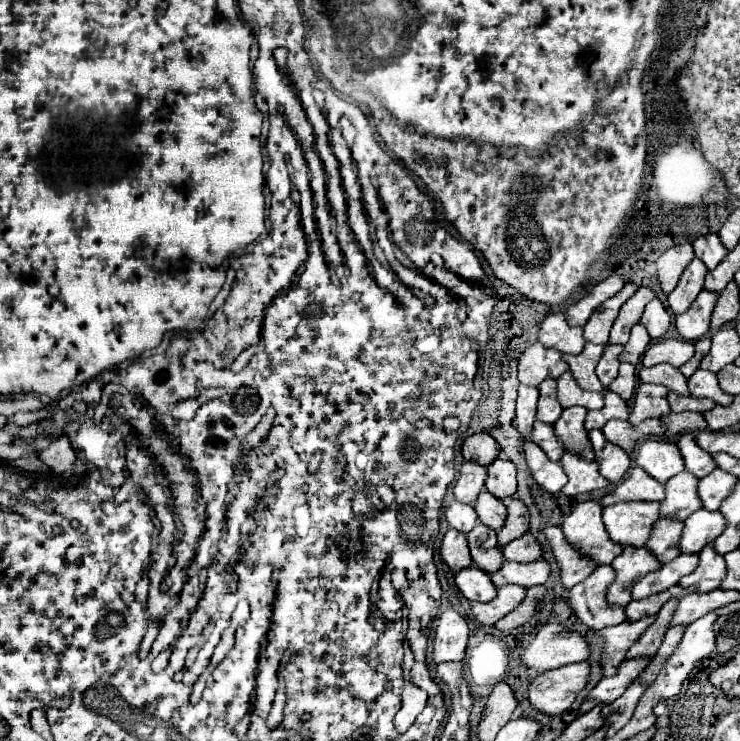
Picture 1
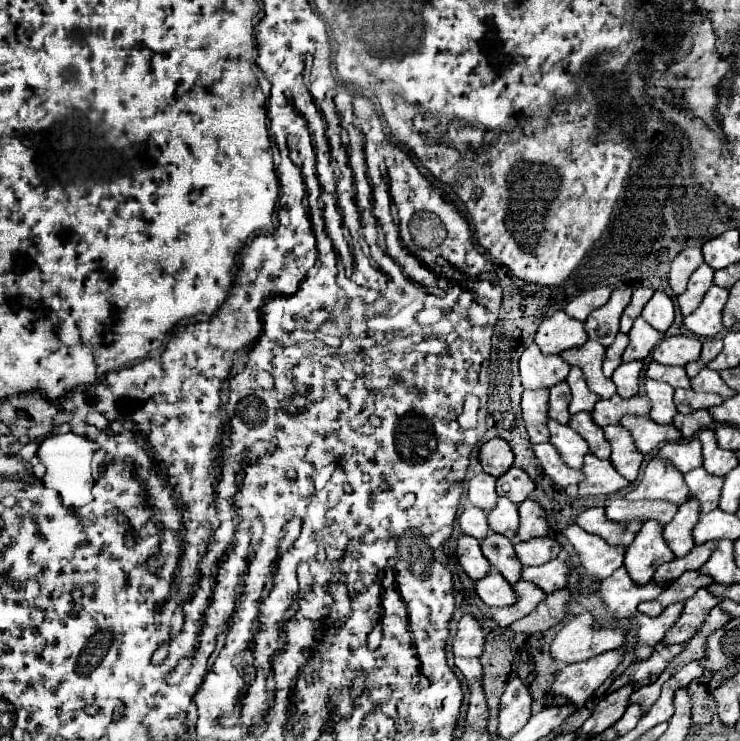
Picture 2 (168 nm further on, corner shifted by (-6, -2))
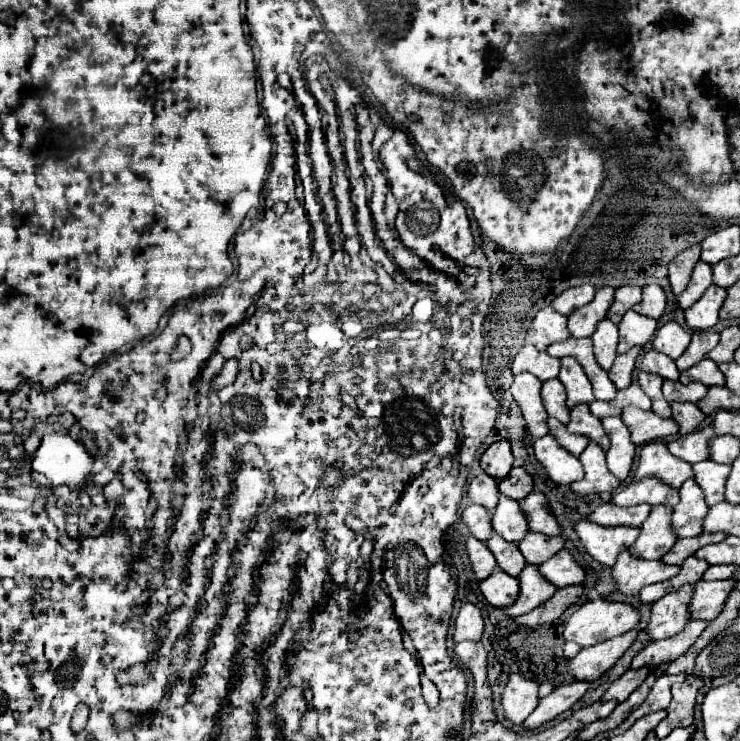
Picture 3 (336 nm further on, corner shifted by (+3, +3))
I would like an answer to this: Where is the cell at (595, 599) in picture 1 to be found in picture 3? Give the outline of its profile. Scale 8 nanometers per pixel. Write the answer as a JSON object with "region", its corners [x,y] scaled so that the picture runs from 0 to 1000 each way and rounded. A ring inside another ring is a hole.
{"region":[[[843,742],[832,761],[827,764],[827,780],[835,788],[835,796],[846,804],[859,804],[870,791],[905,783],[916,775],[916,764],[903,764],[892,756],[868,756],[851,753]]]}

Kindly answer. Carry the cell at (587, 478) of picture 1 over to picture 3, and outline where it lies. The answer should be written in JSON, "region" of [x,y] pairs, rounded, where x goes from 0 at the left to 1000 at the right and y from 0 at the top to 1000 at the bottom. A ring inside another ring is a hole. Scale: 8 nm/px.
{"region":[[[797,596],[792,602],[792,607],[784,613],[784,623],[789,629],[792,642],[784,650],[773,650],[770,659],[778,667],[811,667],[811,664],[827,664],[830,659],[835,659],[835,645],[822,634],[819,621],[816,621],[816,610],[811,607],[811,602],[805,602],[803,596]]]}

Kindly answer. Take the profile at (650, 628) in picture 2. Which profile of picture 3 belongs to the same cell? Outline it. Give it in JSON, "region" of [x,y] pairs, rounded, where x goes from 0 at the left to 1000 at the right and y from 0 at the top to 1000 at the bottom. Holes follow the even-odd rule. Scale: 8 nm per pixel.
{"region":[[[922,791],[884,812],[876,842],[878,864],[911,858],[930,842],[930,807],[935,807],[935,791]]]}

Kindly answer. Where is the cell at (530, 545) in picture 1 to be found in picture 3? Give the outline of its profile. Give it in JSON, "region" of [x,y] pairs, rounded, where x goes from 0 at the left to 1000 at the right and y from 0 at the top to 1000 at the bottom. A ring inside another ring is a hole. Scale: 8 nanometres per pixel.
{"region":[[[714,718],[708,729],[700,731],[700,740],[714,761],[730,761],[738,758],[746,748],[757,745],[762,740],[759,723],[738,723],[727,718]]]}

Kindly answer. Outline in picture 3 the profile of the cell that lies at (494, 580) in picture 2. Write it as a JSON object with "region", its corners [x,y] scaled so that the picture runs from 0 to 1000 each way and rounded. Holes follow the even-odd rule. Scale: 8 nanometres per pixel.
{"region":[[[670,769],[649,785],[649,799],[665,818],[689,818],[700,807],[700,785],[678,769]]]}

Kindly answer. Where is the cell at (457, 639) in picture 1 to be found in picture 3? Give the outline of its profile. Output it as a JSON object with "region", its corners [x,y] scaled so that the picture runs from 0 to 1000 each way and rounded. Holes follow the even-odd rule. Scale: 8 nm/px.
{"region":[[[627,815],[616,831],[614,839],[614,866],[624,866],[624,864],[635,864],[635,866],[646,866],[654,850],[654,839],[651,839],[651,829],[641,815]]]}

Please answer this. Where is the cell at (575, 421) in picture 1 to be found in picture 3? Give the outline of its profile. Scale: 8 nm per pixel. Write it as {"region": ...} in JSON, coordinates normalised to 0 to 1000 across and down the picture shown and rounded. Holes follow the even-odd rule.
{"region":[[[792,545],[773,551],[773,556],[770,556],[770,570],[768,570],[765,578],[768,578],[770,583],[776,583],[776,586],[786,586],[786,588],[792,588],[795,594],[805,596],[816,610],[824,605],[824,591],[819,588],[811,567],[808,567],[808,564],[800,564],[800,559],[797,559],[797,553],[795,553]]]}

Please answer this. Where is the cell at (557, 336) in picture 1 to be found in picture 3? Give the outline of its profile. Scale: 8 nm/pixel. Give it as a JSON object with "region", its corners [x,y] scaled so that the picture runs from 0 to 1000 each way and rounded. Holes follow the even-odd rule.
{"region":[[[746,413],[732,416],[722,432],[716,445],[711,448],[711,462],[722,464],[730,475],[735,475],[743,464],[765,459],[770,453],[765,443],[765,426],[754,424]]]}

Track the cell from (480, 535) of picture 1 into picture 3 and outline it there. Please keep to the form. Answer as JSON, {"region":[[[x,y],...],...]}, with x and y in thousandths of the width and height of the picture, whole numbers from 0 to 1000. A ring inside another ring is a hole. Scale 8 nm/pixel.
{"region":[[[665,721],[662,729],[657,729],[659,742],[668,748],[670,761],[689,777],[700,777],[703,769],[708,767],[708,750],[703,748],[700,737],[695,731],[684,731],[673,721]]]}

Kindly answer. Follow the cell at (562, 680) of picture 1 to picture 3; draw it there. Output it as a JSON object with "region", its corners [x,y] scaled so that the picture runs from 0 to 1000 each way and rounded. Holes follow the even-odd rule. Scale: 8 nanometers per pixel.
{"region":[[[851,850],[851,853],[838,856],[832,861],[816,864],[814,869],[786,874],[768,893],[768,907],[784,920],[803,920],[805,915],[811,915],[819,904],[824,904],[838,891],[838,885],[859,864],[859,856],[862,856],[859,850]]]}

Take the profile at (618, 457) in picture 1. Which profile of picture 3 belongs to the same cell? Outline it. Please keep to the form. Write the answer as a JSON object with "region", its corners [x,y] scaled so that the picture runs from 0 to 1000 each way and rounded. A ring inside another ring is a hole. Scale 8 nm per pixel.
{"region":[[[832,561],[816,564],[814,575],[816,575],[816,580],[827,596],[824,607],[819,610],[822,634],[835,648],[846,648],[846,642],[851,640],[851,632],[854,632],[857,613],[859,613],[859,602],[851,596],[851,583],[849,583],[846,572]]]}

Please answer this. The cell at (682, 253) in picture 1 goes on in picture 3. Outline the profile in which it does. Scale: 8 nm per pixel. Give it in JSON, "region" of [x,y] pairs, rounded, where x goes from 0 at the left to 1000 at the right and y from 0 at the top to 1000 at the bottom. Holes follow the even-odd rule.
{"region":[[[932,332],[930,337],[919,340],[905,356],[903,356],[903,378],[908,386],[908,394],[916,399],[932,381],[932,370],[946,351],[946,332]]]}

